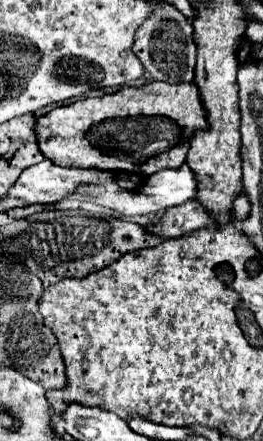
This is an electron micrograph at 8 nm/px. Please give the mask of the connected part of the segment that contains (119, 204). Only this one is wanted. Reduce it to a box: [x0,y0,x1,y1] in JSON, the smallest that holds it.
[87,163,197,217]

